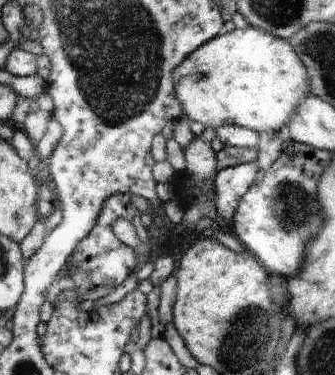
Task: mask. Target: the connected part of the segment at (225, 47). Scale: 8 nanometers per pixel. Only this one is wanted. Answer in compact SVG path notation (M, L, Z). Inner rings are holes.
M251 26L217 36L212 40L212 45L204 45L204 49L192 52L192 57L188 57L188 61L176 69L176 85L180 85L180 101L184 101L184 113L190 122L199 121L206 128L214 130L234 125L250 129L258 135L287 126L299 105L312 91L308 71L296 55L294 47L287 40L276 39Z

